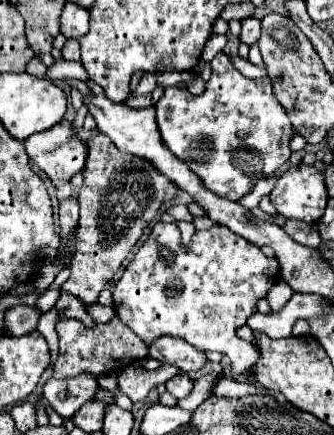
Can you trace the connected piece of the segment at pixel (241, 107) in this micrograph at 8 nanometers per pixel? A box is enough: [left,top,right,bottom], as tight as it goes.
[156,53,296,201]

